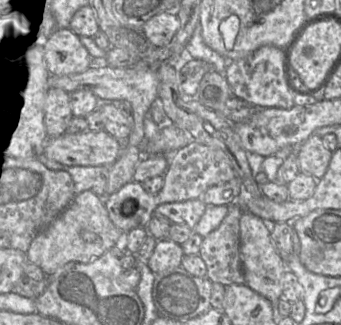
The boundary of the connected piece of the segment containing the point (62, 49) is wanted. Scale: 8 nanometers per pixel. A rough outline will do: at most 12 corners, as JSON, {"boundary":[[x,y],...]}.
{"boundary":[[57,31],[43,48],[49,77],[93,65],[79,36]]}

